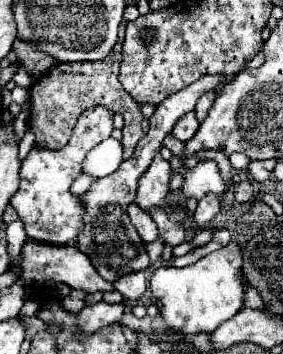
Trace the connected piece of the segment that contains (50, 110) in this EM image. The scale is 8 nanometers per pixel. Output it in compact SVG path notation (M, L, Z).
M123 19L119 25L118 41L107 55L107 59L101 61L85 61L85 63L59 63L53 69L49 69L43 77L39 77L33 87L29 89L31 95L31 115L29 115L29 131L35 135L35 147L39 149L61 149L67 145L71 131L79 119L79 115L95 105L105 105L107 109L121 113L125 117L123 125L123 159L129 159L137 141L147 133L149 121L141 115L139 103L131 99L117 81L119 63L122 60L122 44L125 39L125 30L128 21Z

